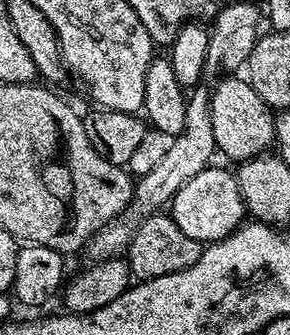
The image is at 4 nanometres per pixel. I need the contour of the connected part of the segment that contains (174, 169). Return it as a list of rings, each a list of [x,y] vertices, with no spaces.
[[[199,84],[189,91],[184,114],[184,132],[180,132],[171,141],[168,153],[160,159],[160,164],[152,168],[152,172],[141,175],[134,183],[134,198],[120,216],[100,228],[91,236],[84,247],[87,259],[121,258],[132,244],[132,236],[136,236],[136,228],[148,220],[148,216],[159,213],[169,202],[196,176],[196,172],[206,169],[216,158],[216,136],[212,136],[212,108],[210,107],[210,90]]]

